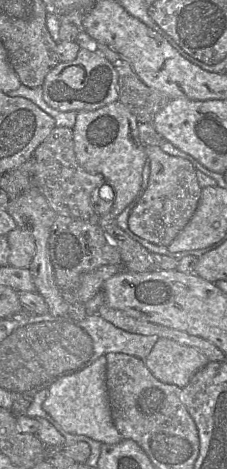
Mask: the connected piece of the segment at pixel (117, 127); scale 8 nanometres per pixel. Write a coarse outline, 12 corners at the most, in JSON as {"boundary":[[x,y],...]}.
{"boundary":[[119,101],[76,111],[76,159],[115,192],[98,224],[136,198],[147,160]]}

